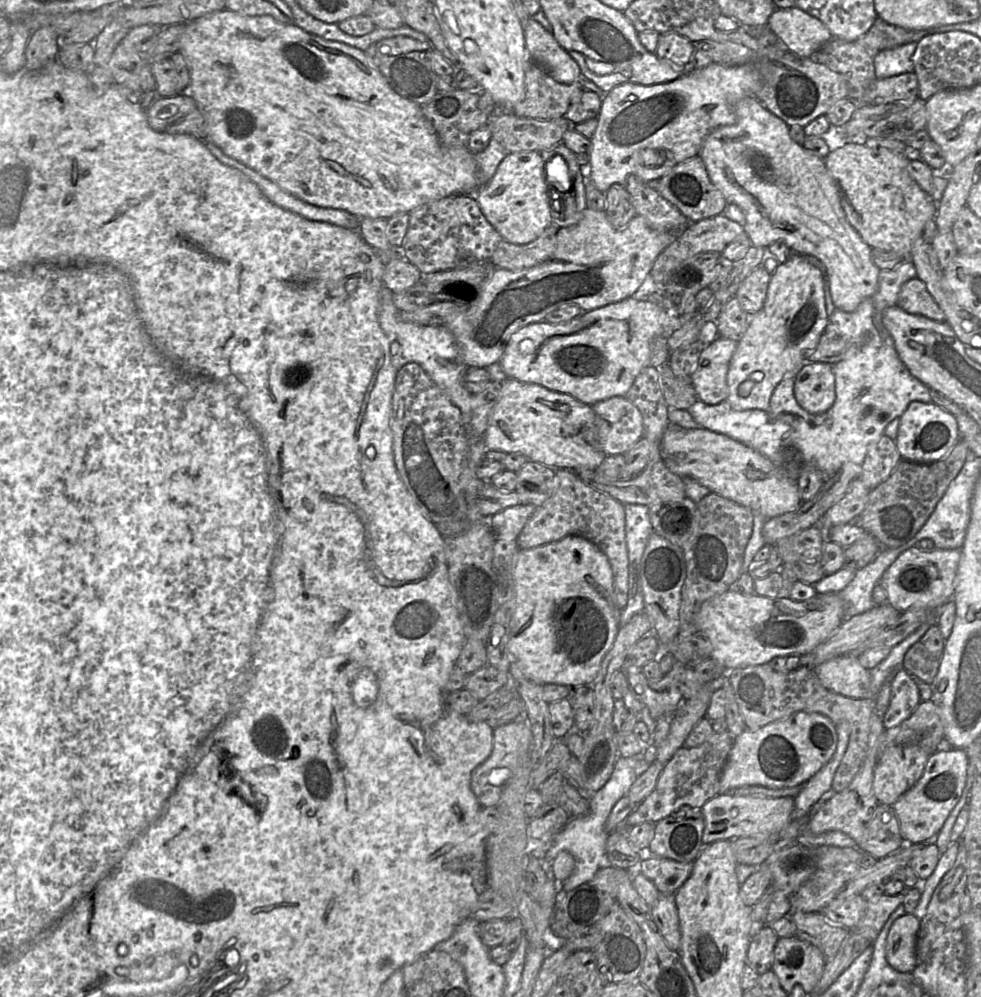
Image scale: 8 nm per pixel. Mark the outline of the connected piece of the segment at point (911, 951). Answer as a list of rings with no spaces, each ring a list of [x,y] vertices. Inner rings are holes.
[[[913,914],[897,919],[887,936],[886,959],[895,970],[912,973],[917,965],[917,938],[921,920]]]

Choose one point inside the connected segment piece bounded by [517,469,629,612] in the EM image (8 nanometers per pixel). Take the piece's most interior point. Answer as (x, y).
(575, 509)

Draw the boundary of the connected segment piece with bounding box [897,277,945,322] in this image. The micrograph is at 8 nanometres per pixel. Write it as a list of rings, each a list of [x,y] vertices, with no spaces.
[[[915,277],[903,284],[897,305],[910,314],[945,322],[945,314],[927,290],[925,283]]]

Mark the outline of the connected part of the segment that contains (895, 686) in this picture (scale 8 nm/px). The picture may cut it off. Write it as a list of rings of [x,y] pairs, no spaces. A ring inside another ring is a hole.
[[[899,669],[890,678],[891,699],[883,715],[886,729],[894,728],[909,718],[921,702],[915,678],[905,669]]]

